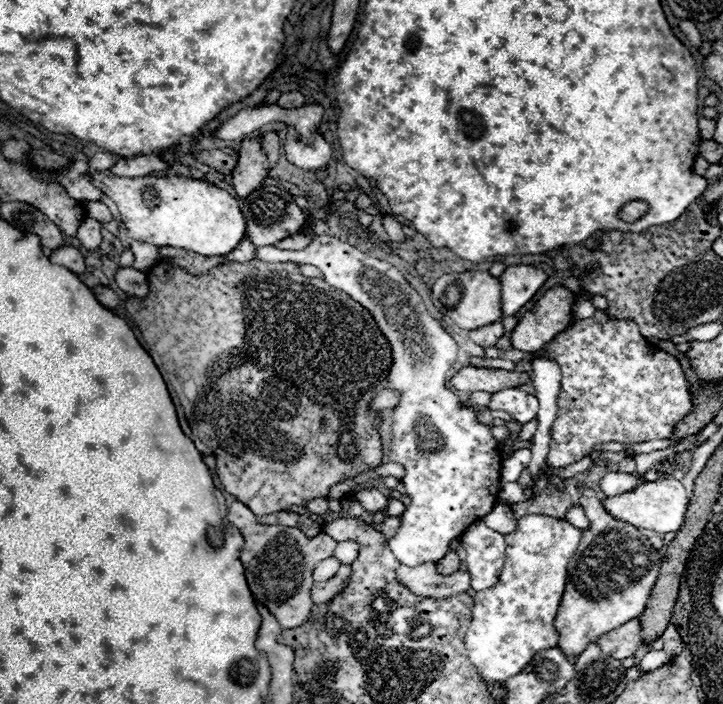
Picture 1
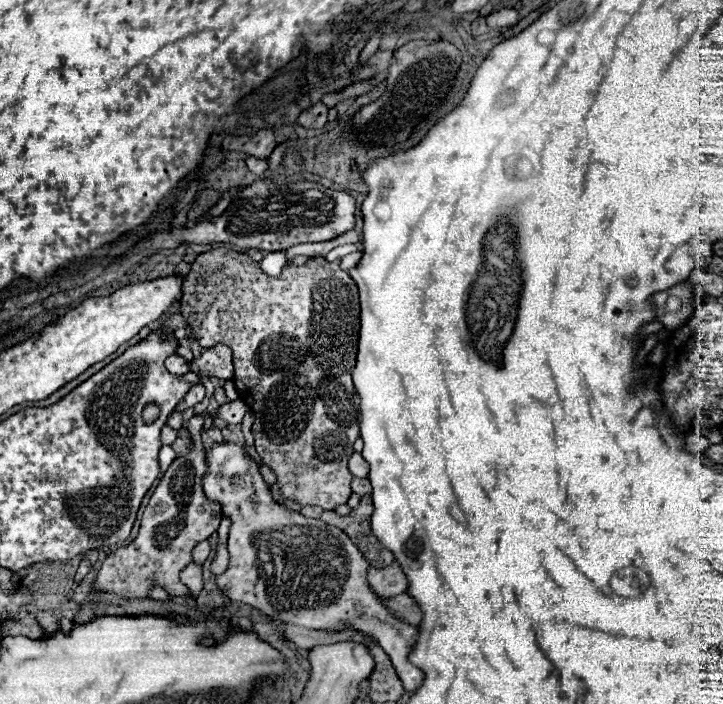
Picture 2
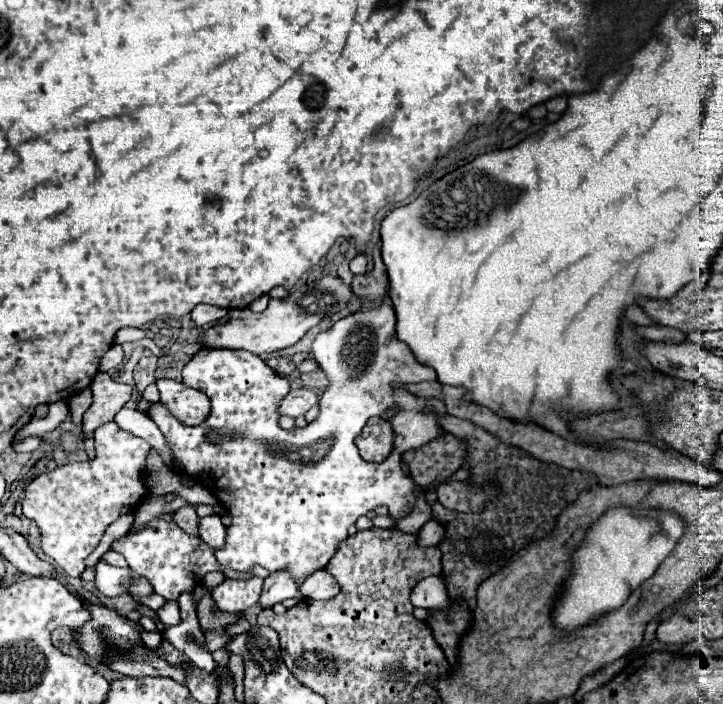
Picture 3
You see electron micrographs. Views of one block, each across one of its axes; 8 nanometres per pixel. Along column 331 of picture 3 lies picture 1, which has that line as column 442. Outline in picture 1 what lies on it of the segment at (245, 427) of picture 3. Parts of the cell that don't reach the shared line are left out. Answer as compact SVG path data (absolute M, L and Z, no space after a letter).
M316 236L306 248L302 250L278 250L278 248L258 248L258 260L264 262L294 262L294 264L312 264L322 270L326 282L348 292L356 302L368 308L384 332L388 342L394 350L394 364L388 374L388 388L400 390L402 398L394 410L394 424L392 424L392 444L390 444L390 460L404 466L406 474L402 478L404 492L410 498L406 510L402 514L402 524L396 534L388 540L392 554L398 558L400 564L414 568L424 562L438 562L446 556L450 542L460 538L462 532L484 518L496 504L500 492L500 454L498 442L494 440L488 426L478 424L474 420L474 410L462 410L460 400L452 394L446 384L446 372L456 360L458 346L454 338L440 326L438 320L430 316L418 292L406 282L406 278L388 262L370 258L368 254L356 250L354 246L340 242L334 236Z

